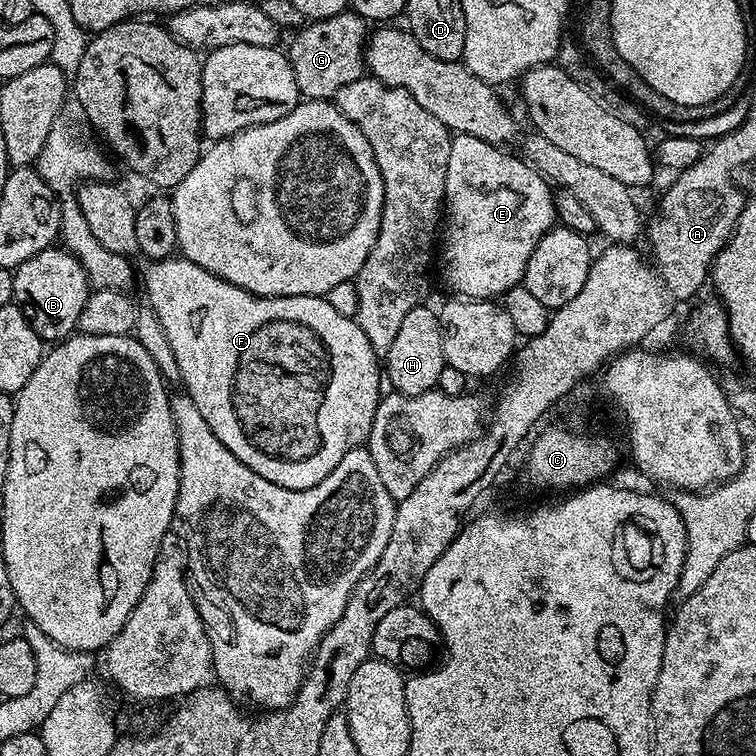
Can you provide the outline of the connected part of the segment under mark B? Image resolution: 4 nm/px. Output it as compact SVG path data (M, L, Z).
M63 246L42 250L14 270L14 303L45 342L59 342L77 331L89 291L86 270Z

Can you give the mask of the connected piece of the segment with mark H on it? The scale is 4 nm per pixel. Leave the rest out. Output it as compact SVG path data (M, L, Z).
M421 306L410 310L406 318L402 321L402 326L398 329L398 335L390 345L390 350L383 357L382 368L386 373L386 380L392 383L391 387L400 392L403 396L417 396L423 392L430 392L436 388L438 374L446 367L444 355L442 354L442 334L440 333L440 318L435 311L432 312L427 306Z

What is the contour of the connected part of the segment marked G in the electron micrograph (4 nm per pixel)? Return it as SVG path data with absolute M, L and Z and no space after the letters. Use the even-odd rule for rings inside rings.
M351 10L305 23L291 37L292 45L286 48L301 97L309 100L332 100L336 92L346 86L346 82L354 82L359 76L365 75L364 49L369 35L369 25L357 12Z

